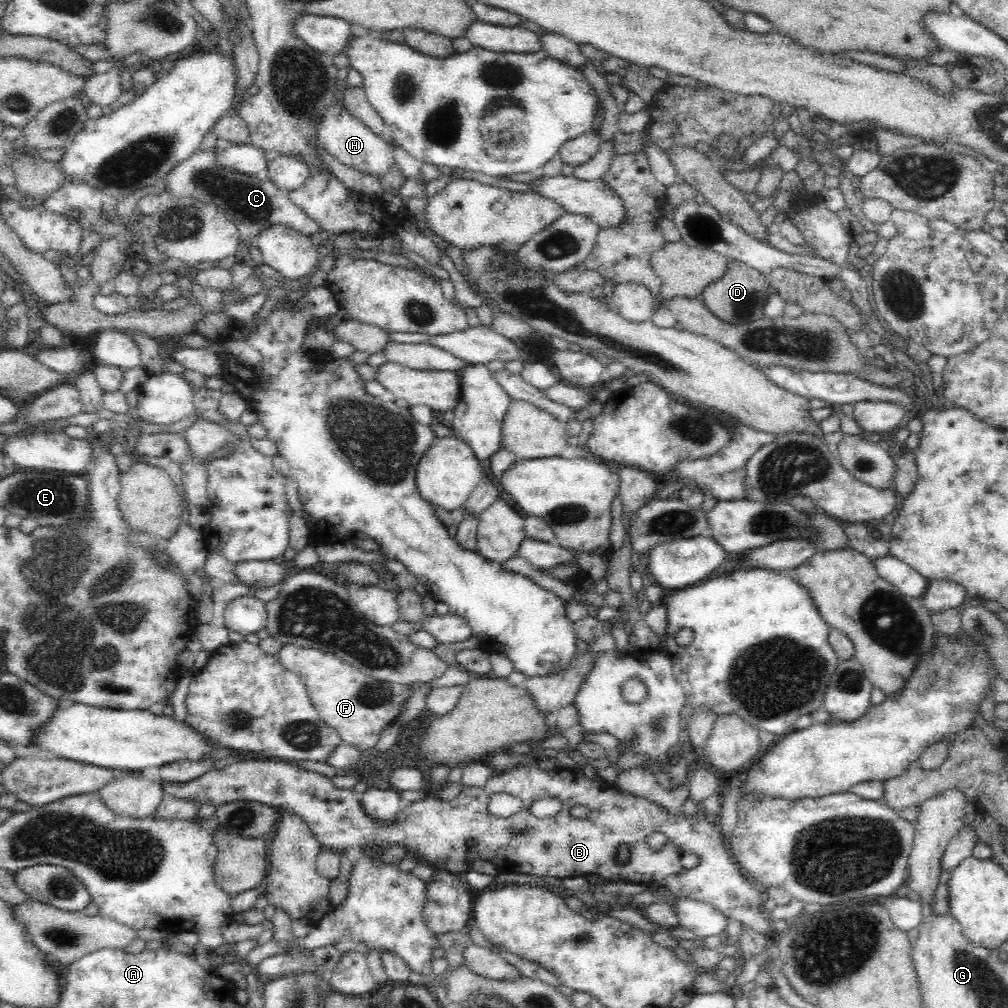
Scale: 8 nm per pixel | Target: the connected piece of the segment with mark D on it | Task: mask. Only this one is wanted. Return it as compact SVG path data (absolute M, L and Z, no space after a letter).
M731 259L727 262L726 272L709 285L704 286L701 295L705 307L720 320L732 326L742 326L763 318L763 306L767 294L773 291L768 276L760 274L747 264Z

